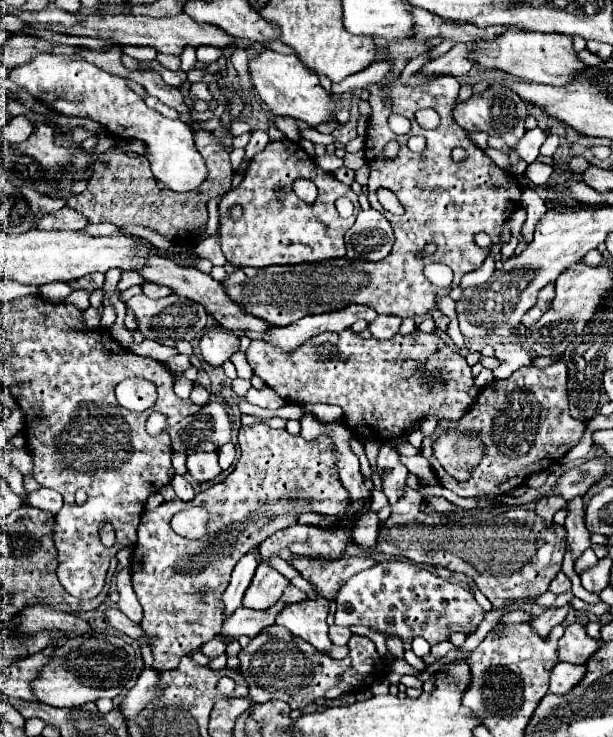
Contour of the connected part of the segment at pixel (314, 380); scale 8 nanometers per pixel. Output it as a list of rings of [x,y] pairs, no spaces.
[[[346,329],[342,333],[320,333],[300,345],[294,353],[280,353],[278,347],[268,345],[266,341],[252,341],[246,357],[254,375],[272,387],[286,403],[330,403],[342,407],[344,425],[364,441],[386,443],[386,439],[398,439],[426,417],[434,417],[438,423],[458,423],[474,403],[470,389],[476,383],[470,365],[464,355],[450,349],[436,333],[414,331],[406,337],[394,335],[392,339],[376,341],[360,339],[352,329]]]

